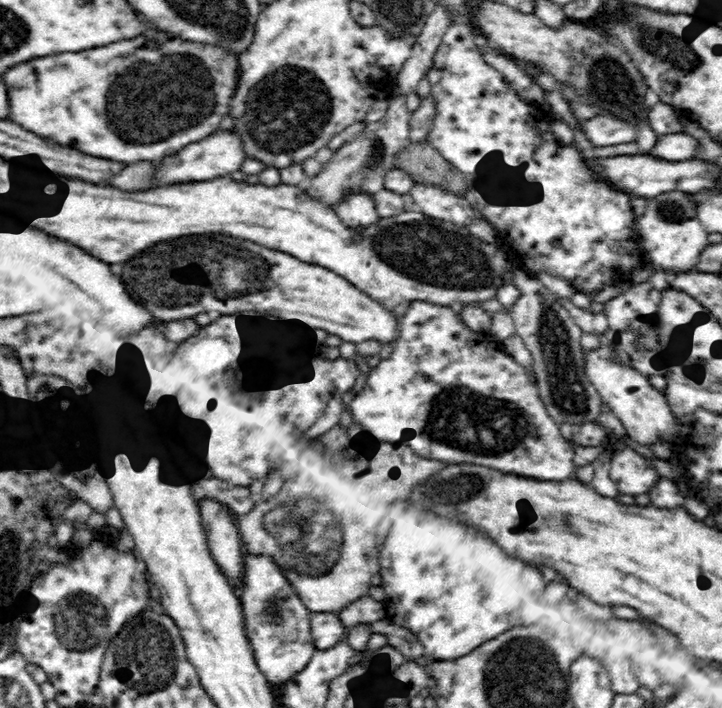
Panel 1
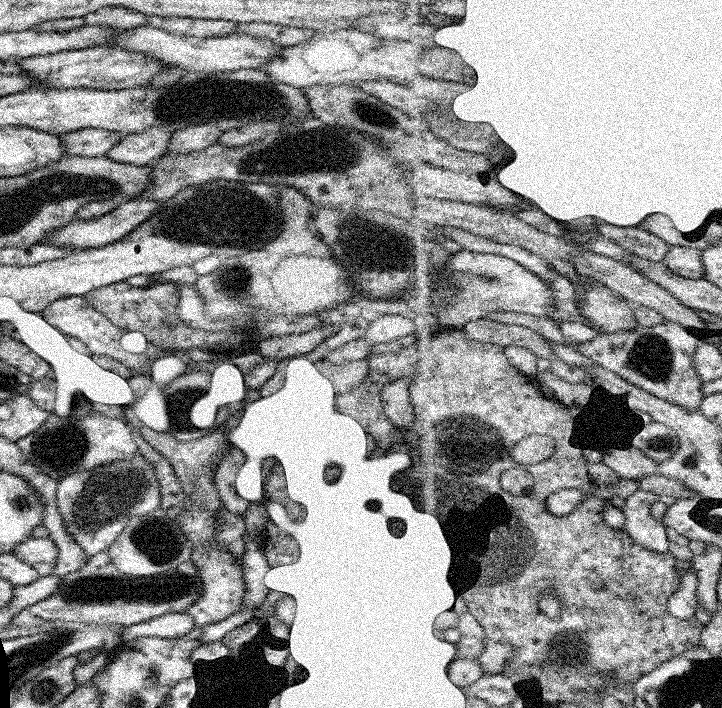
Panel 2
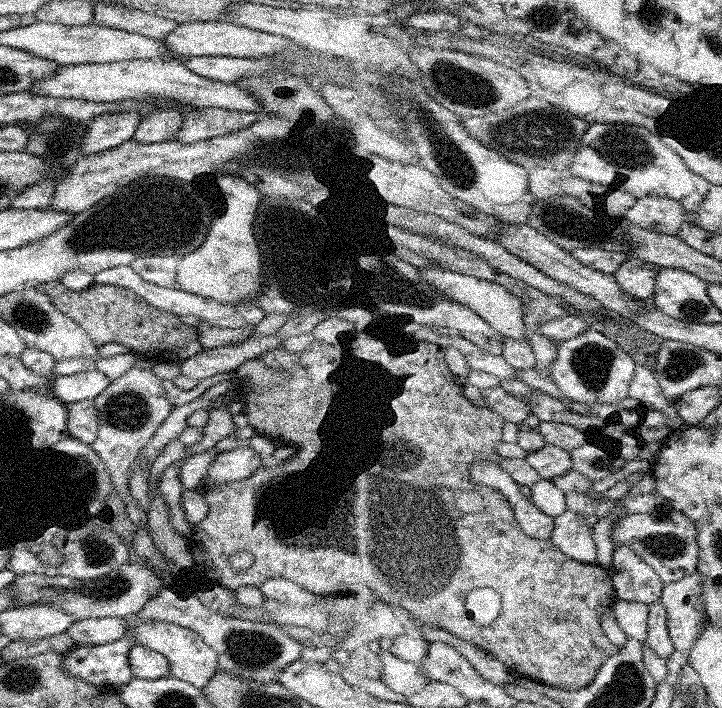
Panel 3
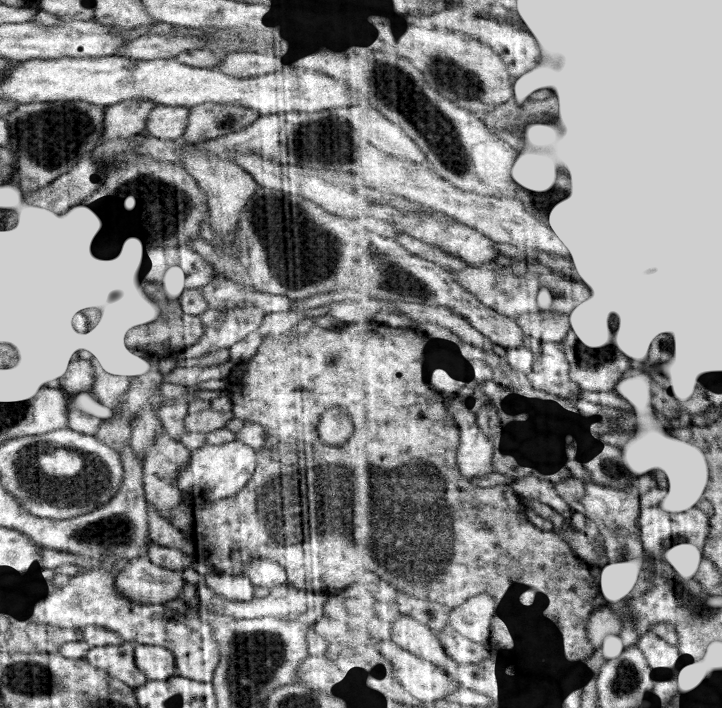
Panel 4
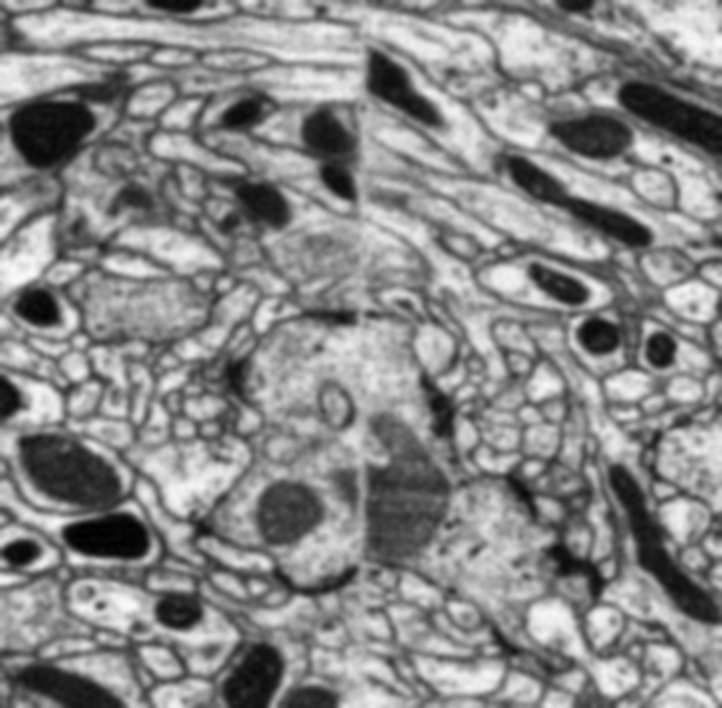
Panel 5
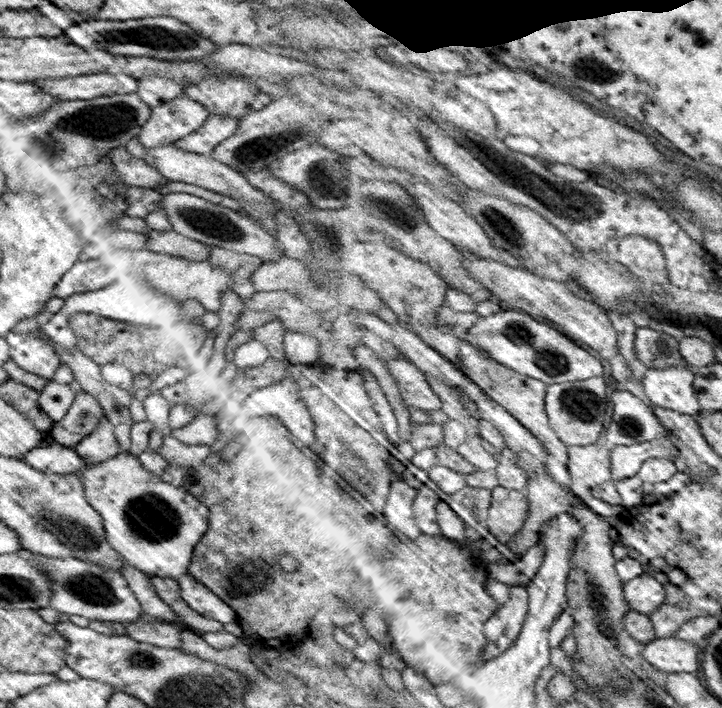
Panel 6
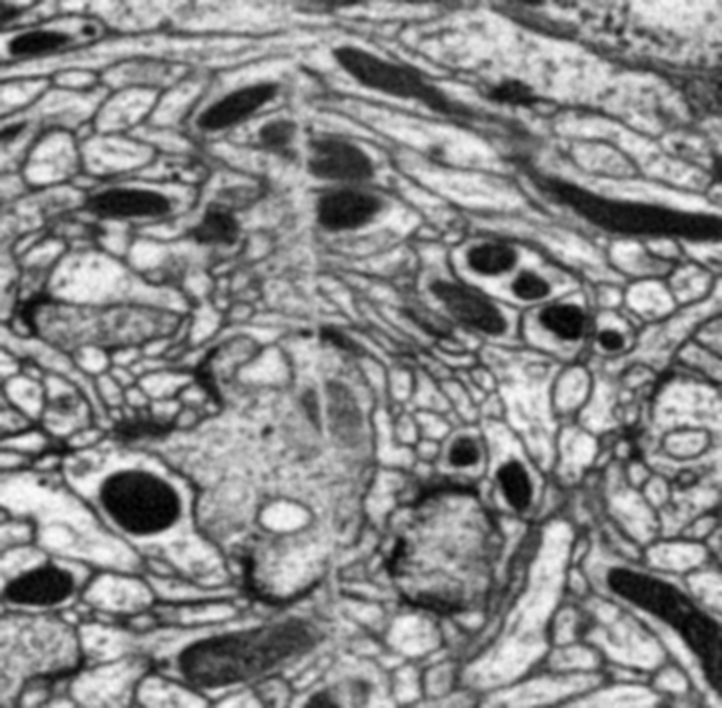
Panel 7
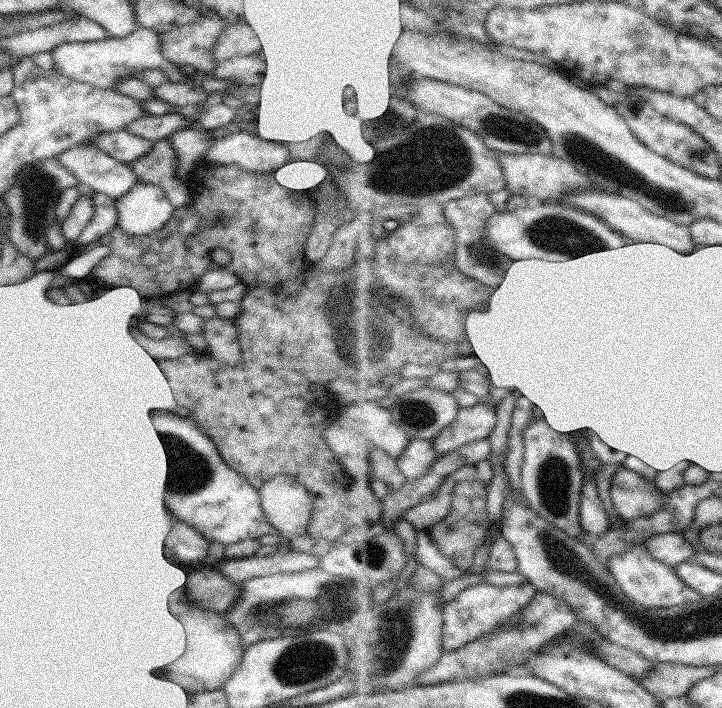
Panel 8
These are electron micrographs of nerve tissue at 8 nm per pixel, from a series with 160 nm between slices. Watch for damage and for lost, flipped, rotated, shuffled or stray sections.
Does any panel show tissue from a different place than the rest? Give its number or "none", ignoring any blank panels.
1

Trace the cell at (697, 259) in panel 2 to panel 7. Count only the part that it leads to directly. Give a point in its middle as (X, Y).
(632, 257)

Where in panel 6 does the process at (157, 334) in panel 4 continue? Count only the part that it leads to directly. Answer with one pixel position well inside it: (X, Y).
(145, 353)

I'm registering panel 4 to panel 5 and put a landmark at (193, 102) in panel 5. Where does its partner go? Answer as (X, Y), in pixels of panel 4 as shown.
(193, 102)

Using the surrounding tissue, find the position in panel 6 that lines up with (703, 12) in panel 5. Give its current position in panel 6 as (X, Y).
(705, 100)

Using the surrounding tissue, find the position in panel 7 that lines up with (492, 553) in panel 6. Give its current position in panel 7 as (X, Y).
(497, 490)

